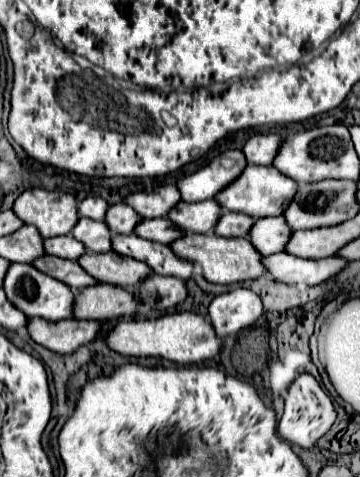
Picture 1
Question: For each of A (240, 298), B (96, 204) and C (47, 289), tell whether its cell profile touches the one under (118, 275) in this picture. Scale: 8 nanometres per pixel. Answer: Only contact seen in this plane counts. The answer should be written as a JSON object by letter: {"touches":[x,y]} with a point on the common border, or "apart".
{"A":"apart","B":"apart","C":"apart"}

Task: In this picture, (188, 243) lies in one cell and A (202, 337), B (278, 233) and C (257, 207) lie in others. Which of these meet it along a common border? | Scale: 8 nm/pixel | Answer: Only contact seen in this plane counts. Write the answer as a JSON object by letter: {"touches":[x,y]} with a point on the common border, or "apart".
{"A":"apart","B":{"touches":[256,247]},"C":"apart"}

